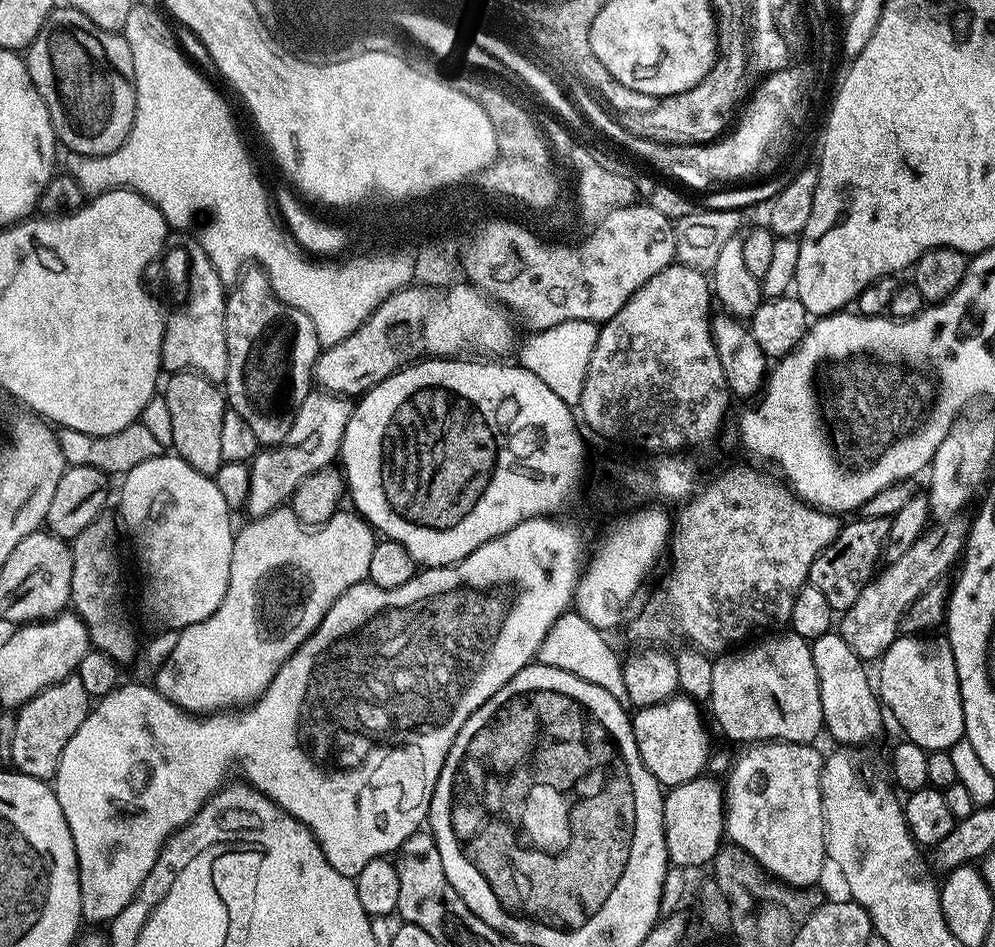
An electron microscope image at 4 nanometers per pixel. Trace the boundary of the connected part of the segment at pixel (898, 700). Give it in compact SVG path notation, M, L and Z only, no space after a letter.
M901 634L896 641L885 650L878 661L880 667L880 684L878 680L878 696L883 707L900 723L903 735L922 746L925 752L946 752L965 739L964 711L960 697L960 683L954 666L954 654L947 639L935 640L932 634Z

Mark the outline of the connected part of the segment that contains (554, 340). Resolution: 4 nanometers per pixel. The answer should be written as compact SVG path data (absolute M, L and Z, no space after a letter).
M567 320L558 326L541 328L531 333L532 337L519 347L518 363L521 368L530 370L562 402L569 406L579 405L582 398L582 386L586 382L586 366L590 366L590 354L594 354L594 346L598 342L600 329L595 320Z

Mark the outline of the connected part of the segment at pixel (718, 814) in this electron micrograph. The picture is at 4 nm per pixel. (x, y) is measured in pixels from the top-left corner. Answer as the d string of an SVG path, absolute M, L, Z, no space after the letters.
M708 774L667 789L664 797L664 837L668 859L677 868L691 870L711 865L726 840L724 831L725 789Z

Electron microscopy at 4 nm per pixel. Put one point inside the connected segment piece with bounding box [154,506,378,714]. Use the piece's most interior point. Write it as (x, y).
(283, 573)

